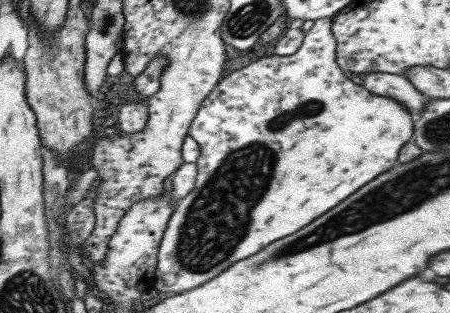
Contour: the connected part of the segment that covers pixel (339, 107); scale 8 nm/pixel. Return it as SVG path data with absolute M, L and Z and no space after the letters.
M331 17L314 21L314 25L307 32L302 47L294 55L279 56L273 53L271 56L260 58L228 74L220 80L211 95L203 101L203 107L199 109L199 115L195 116L189 132L189 135L201 147L201 156L197 161L199 175L192 193L178 202L161 244L158 271L155 274L157 280L155 288L159 291L161 297L192 291L200 285L207 284L214 277L218 277L220 273L224 273L226 269L230 269L236 261L248 259L248 257L260 253L270 243L282 239L282 237L288 237L288 235L300 231L302 227L310 225L314 219L322 217L324 213L328 213L330 209L340 205L344 199L348 199L348 195L354 193L360 185L372 181L378 173L388 171L394 165L400 147L404 147L412 140L414 117L412 117L406 106L400 105L394 98L372 95L372 92L364 89L362 84L354 85L344 75L344 70L338 62L339 43L336 41L335 34L332 33L333 24L334 18Z

